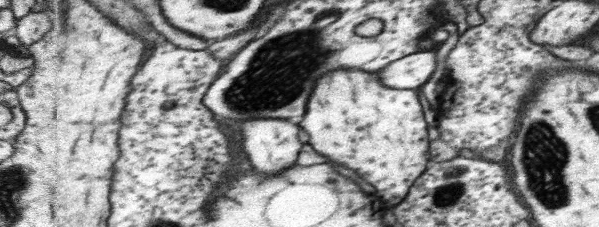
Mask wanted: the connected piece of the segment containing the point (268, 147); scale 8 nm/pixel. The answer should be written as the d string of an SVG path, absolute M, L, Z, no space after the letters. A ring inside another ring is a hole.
M284 118L250 119L240 121L244 129L244 151L251 165L256 165L260 173L272 175L280 173L298 161L298 153L302 151L302 143L298 139L298 127Z

